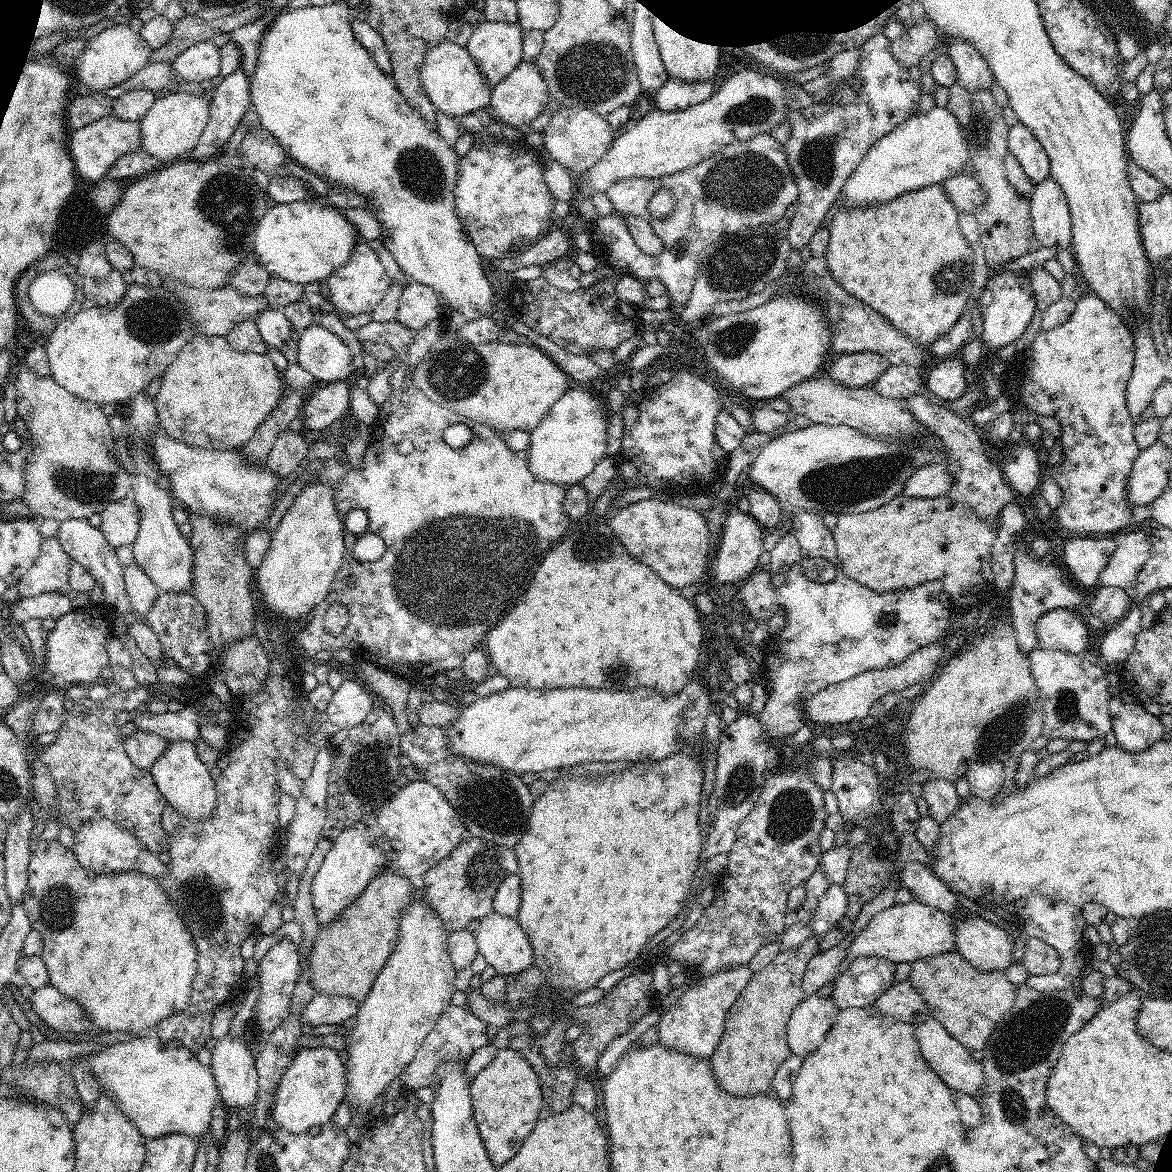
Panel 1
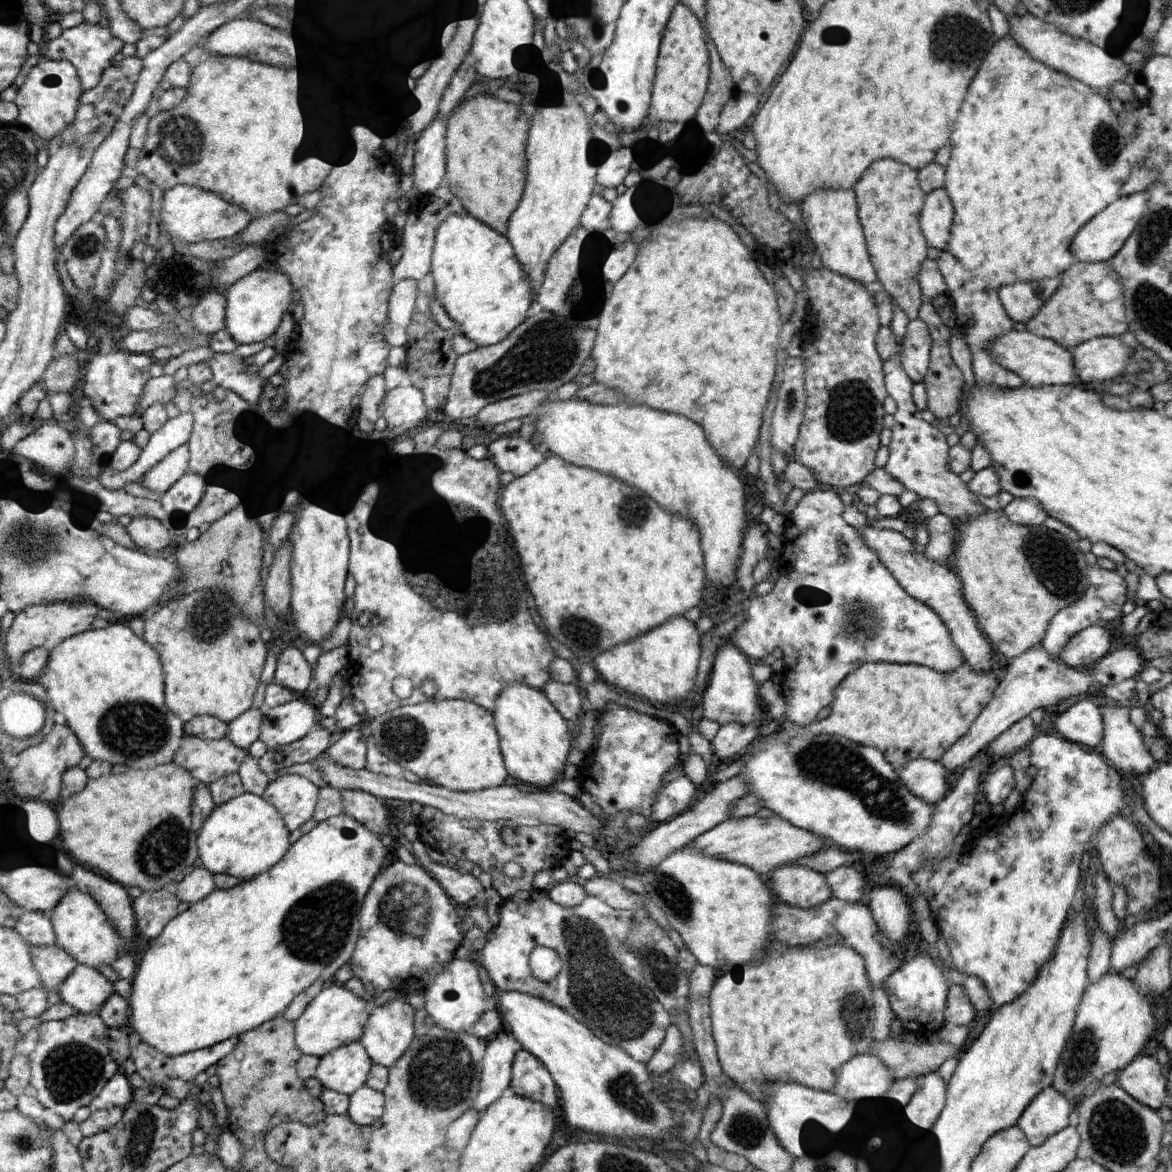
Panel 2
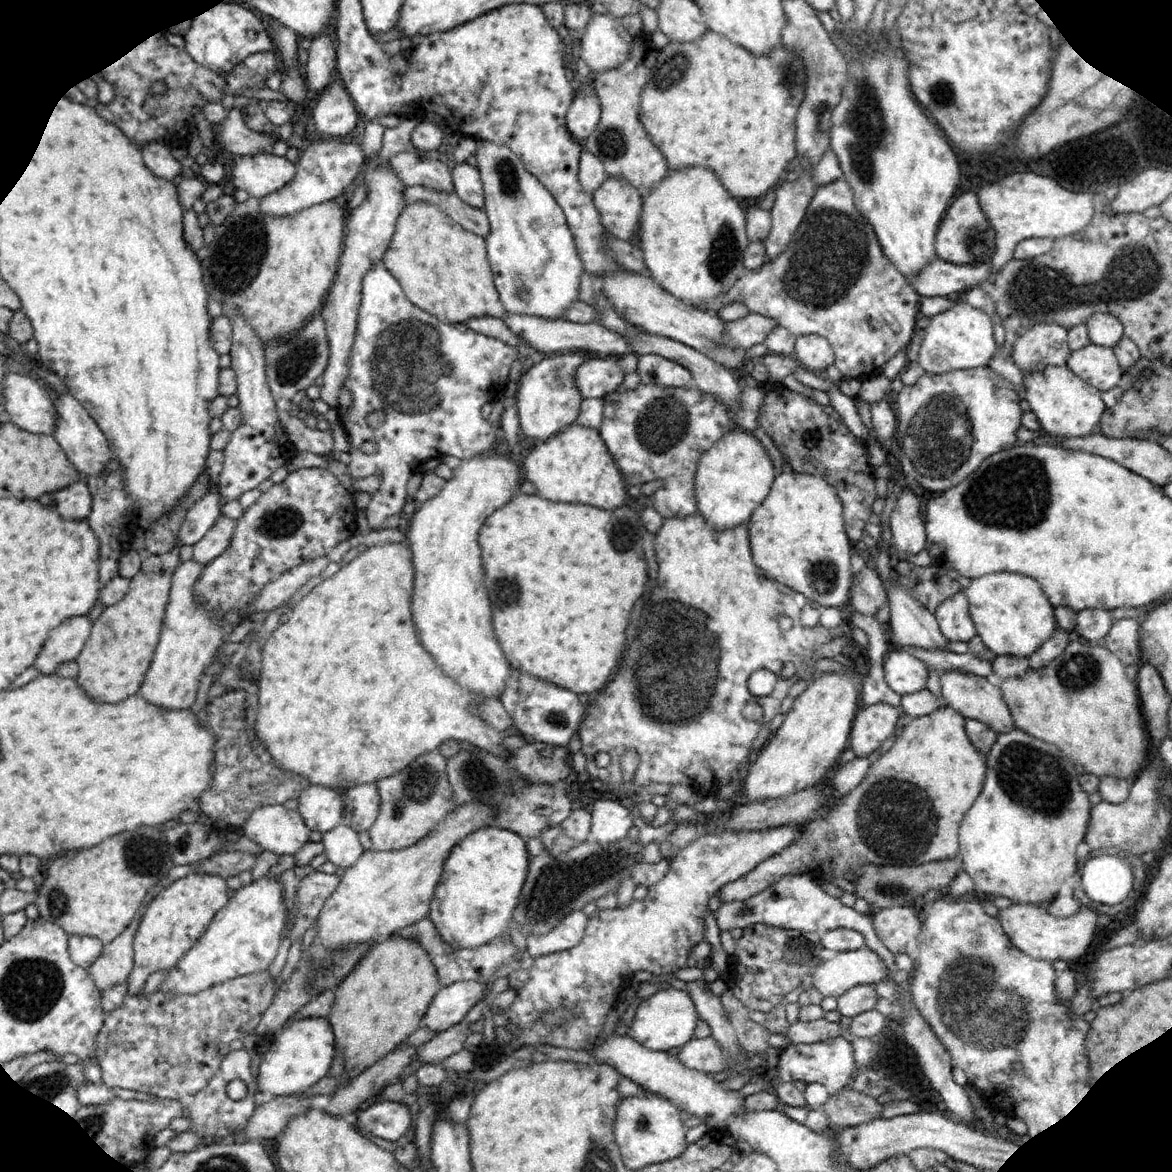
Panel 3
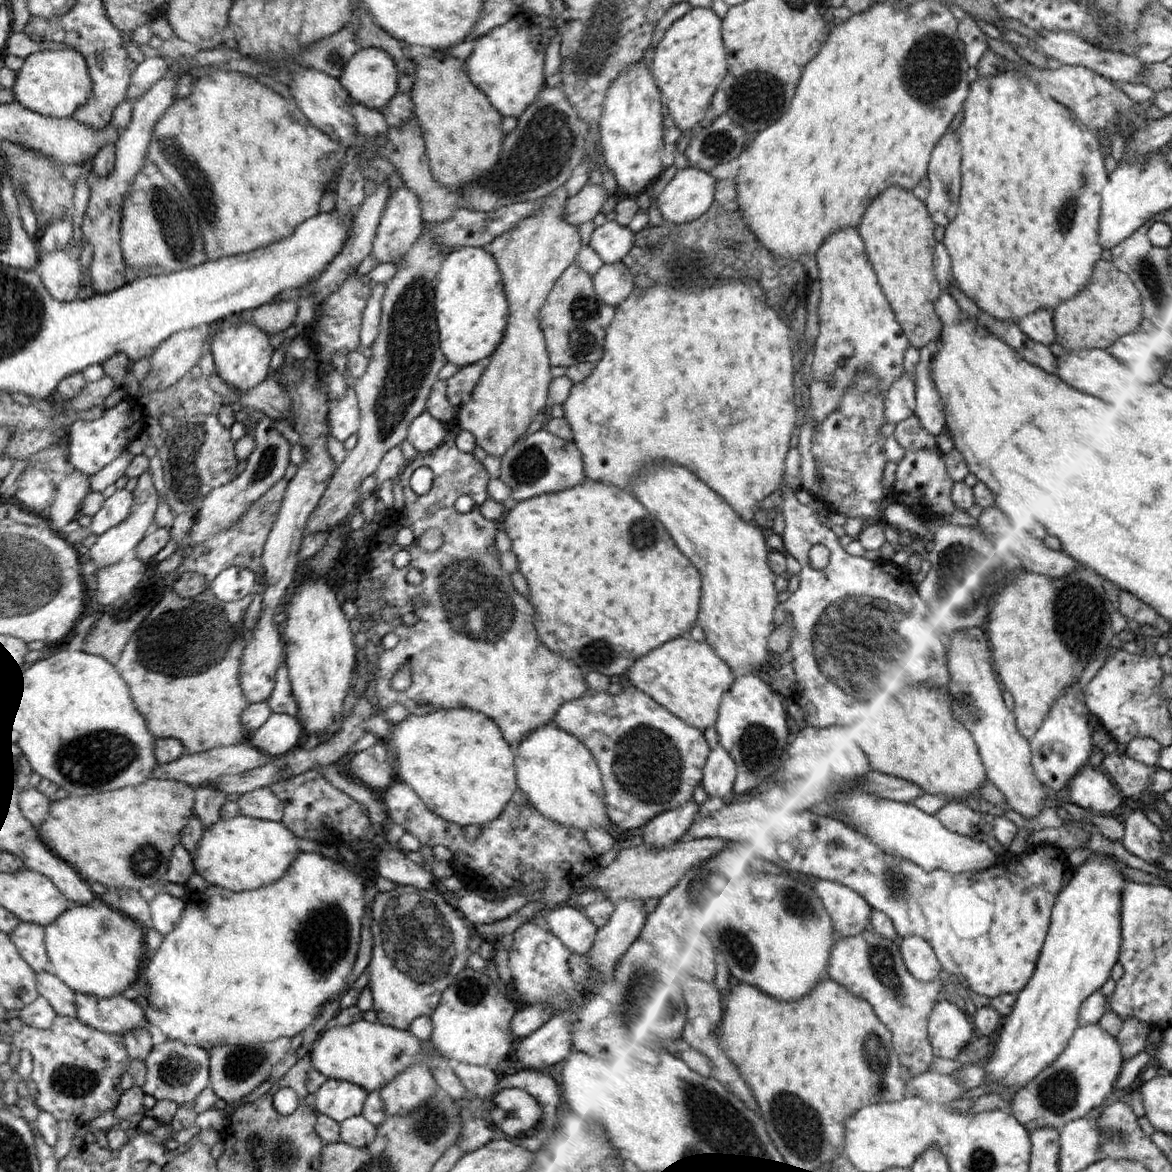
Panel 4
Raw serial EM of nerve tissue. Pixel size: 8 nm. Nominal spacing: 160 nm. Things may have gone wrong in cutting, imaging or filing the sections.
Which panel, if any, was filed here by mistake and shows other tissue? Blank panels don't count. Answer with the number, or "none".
none

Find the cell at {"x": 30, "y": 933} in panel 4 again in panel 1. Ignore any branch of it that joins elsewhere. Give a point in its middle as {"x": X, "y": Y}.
{"x": 131, "y": 106}

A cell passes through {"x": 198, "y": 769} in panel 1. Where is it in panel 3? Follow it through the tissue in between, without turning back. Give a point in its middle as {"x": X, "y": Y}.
{"x": 666, "y": 1019}

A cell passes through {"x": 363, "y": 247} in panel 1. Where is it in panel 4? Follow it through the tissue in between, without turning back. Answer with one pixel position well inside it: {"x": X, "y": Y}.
{"x": 261, "y": 803}

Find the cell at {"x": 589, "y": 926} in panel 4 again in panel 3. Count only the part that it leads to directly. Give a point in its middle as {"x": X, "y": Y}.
{"x": 813, "y": 352}

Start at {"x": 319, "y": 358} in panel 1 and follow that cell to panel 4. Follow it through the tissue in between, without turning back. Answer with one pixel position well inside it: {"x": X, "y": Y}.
{"x": 280, "y": 734}

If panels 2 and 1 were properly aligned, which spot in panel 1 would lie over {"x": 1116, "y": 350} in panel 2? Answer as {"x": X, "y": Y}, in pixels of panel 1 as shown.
{"x": 1020, "y": 970}

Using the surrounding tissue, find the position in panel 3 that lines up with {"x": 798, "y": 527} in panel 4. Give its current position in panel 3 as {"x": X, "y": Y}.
{"x": 381, "y": 496}

